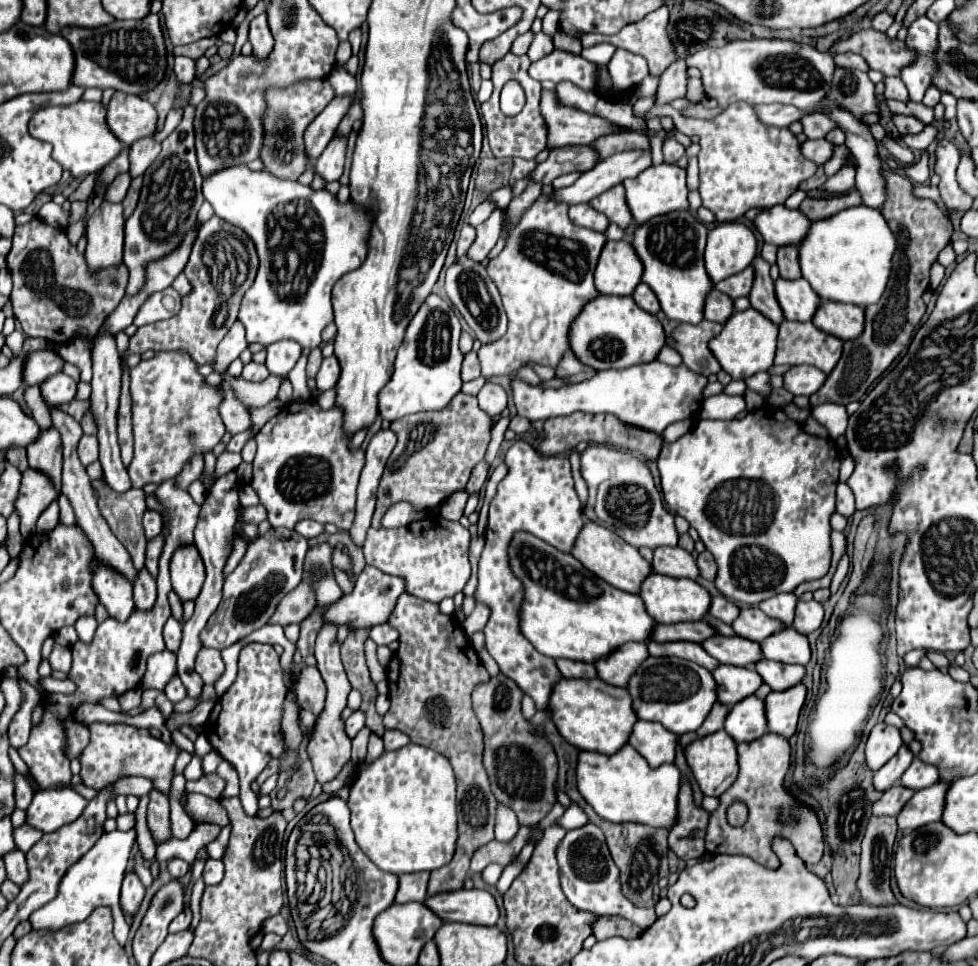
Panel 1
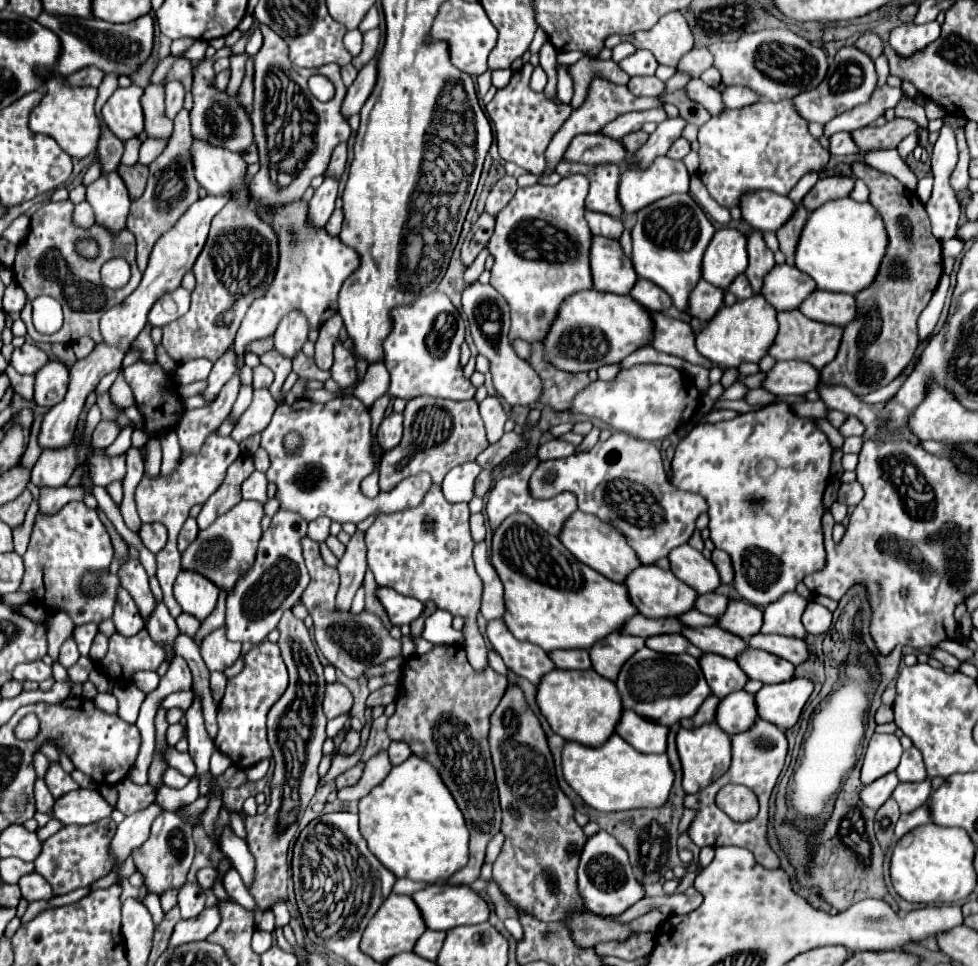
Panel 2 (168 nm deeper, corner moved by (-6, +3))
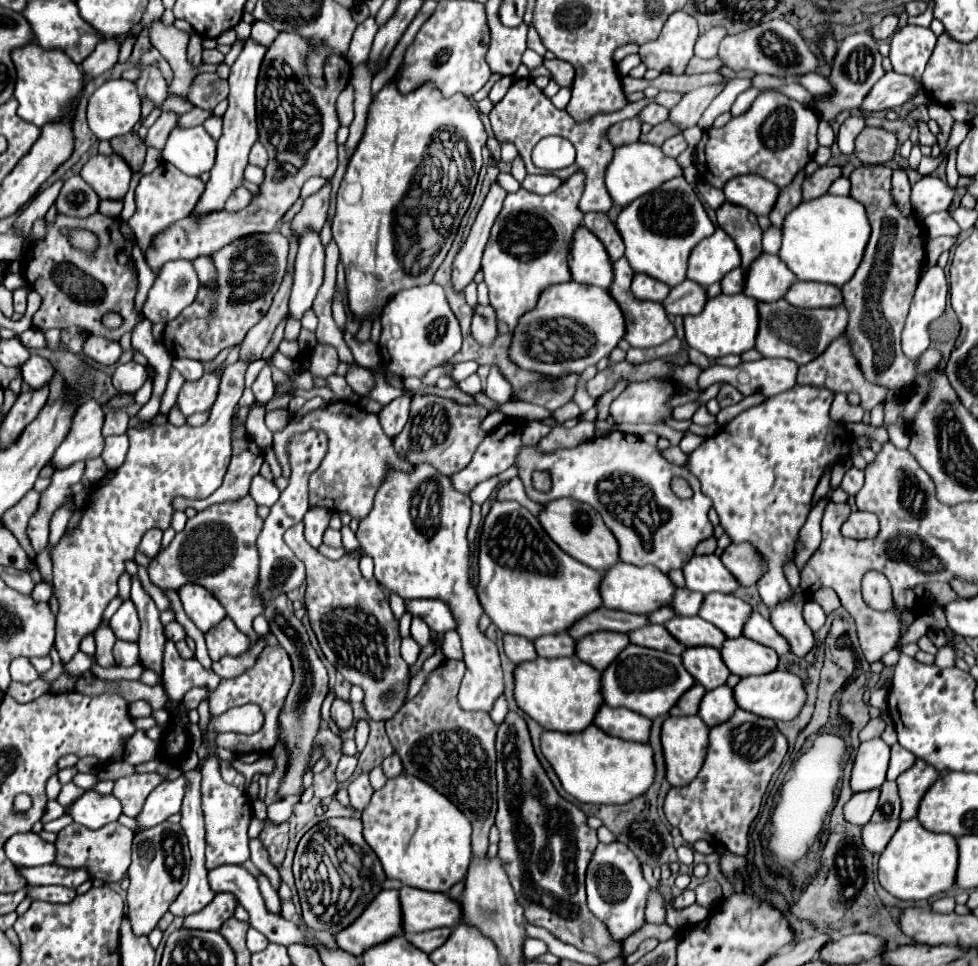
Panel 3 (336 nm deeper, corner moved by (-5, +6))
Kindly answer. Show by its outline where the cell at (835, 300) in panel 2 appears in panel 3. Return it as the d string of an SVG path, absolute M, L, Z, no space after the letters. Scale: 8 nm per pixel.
M797 280L789 288L785 300L797 308L837 308L843 304L843 294L841 288L833 284Z

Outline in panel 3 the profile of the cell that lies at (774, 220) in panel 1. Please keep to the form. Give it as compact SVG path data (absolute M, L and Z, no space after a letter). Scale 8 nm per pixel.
M755 174L735 176L731 182L725 184L723 192L727 202L743 206L755 216L769 216L779 198L779 188Z

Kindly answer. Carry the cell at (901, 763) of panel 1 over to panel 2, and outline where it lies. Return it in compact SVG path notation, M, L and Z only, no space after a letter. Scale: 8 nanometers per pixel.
M894 773L890 775L884 775L880 779L876 779L874 783L866 785L862 791L860 791L860 801L870 807L870 809L880 809L884 805L884 801L892 795L892 791L896 789L898 785L898 777Z

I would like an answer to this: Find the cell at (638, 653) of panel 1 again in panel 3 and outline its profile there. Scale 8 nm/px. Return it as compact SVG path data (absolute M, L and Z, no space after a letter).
M597 632L579 640L577 658L603 672L629 646L629 636L619 632Z

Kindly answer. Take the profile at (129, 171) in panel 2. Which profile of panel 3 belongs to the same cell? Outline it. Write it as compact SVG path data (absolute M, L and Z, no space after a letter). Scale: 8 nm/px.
M127 134L111 140L111 148L115 154L119 154L131 168L133 174L137 174L145 162L145 144L137 134Z

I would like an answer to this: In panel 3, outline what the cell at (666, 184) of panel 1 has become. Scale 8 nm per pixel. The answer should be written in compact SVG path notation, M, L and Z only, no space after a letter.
M635 142L635 144L615 148L613 162L609 164L607 174L605 174L605 184L607 184L607 190L613 198L613 202L617 206L627 206L635 198L639 198L647 192L653 192L655 188L659 188L661 184L665 184L677 176L683 176L683 168L677 164L675 158L665 156L659 146Z

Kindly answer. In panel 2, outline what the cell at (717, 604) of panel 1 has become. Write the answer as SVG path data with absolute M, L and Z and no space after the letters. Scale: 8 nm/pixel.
M706 593L706 595L698 595L696 597L696 603L694 603L694 609L704 613L704 615L710 615L710 617L718 617L724 613L724 607L726 607L728 599L724 595L718 595L718 593Z

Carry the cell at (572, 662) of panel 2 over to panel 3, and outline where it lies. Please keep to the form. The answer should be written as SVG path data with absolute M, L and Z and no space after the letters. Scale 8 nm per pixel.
M543 636L543 640L535 640L535 650L543 658L561 658L561 656L575 656L577 640L567 636Z

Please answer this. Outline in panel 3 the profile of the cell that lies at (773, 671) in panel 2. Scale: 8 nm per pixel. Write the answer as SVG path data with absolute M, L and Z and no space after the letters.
M739 636L735 640L725 640L721 646L721 656L731 674L737 676L761 676L777 670L779 656L775 650L753 642L745 636Z

